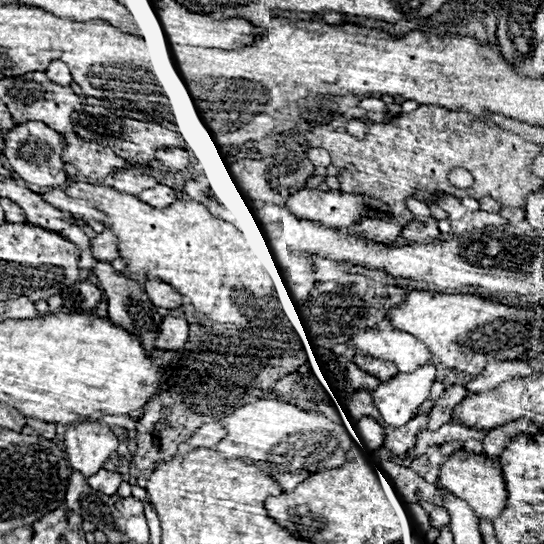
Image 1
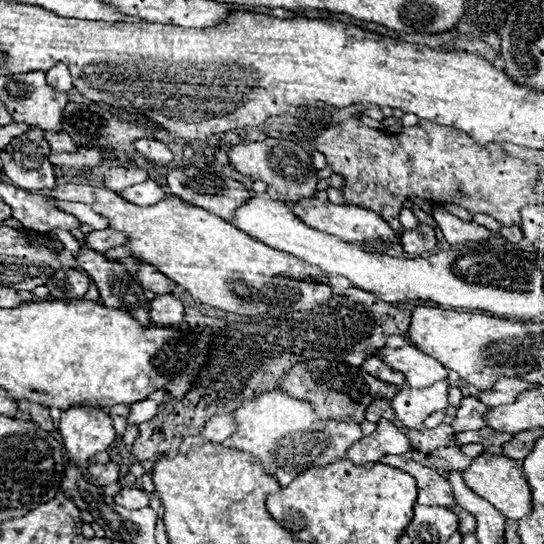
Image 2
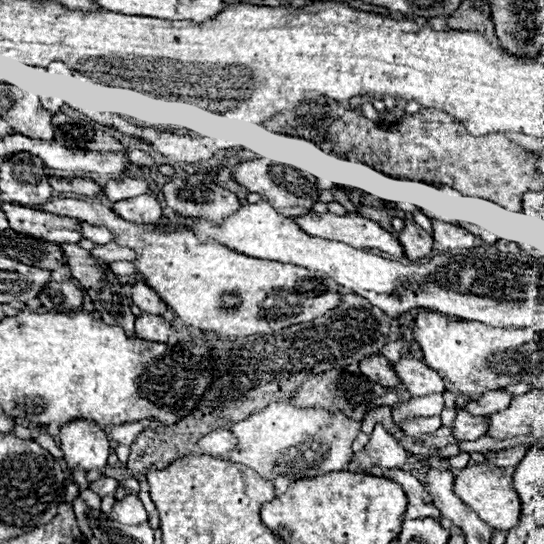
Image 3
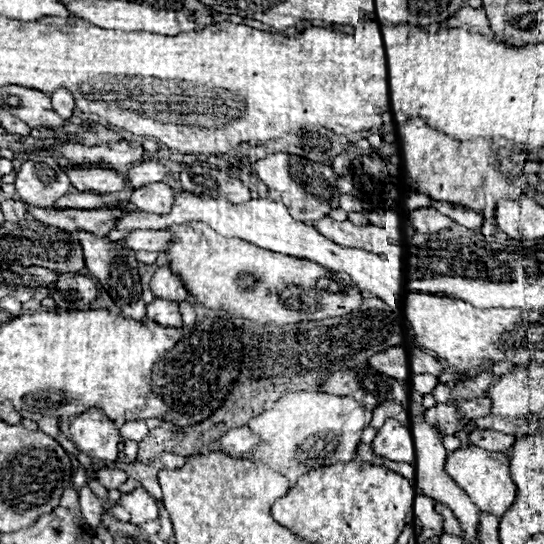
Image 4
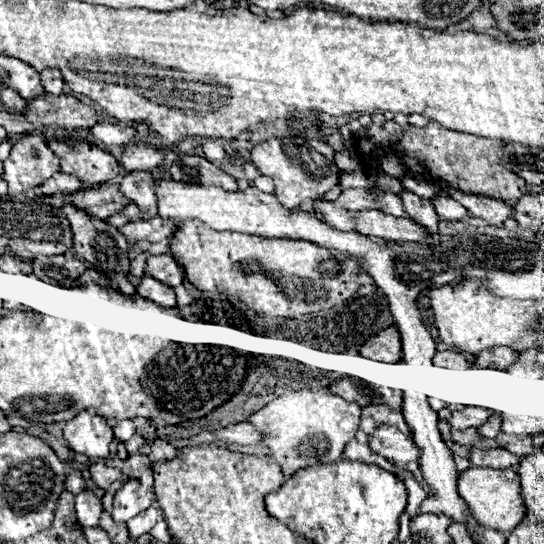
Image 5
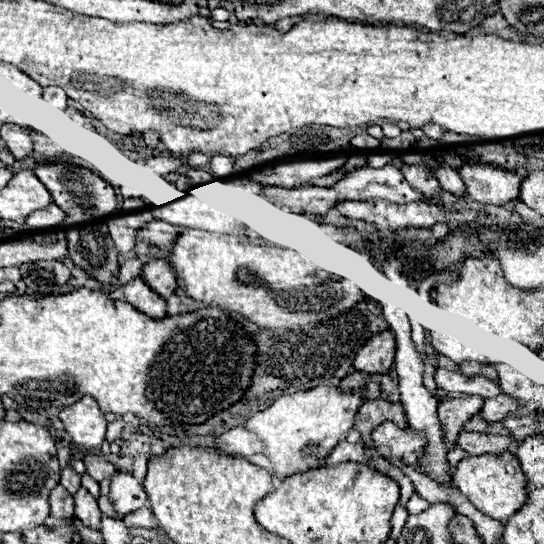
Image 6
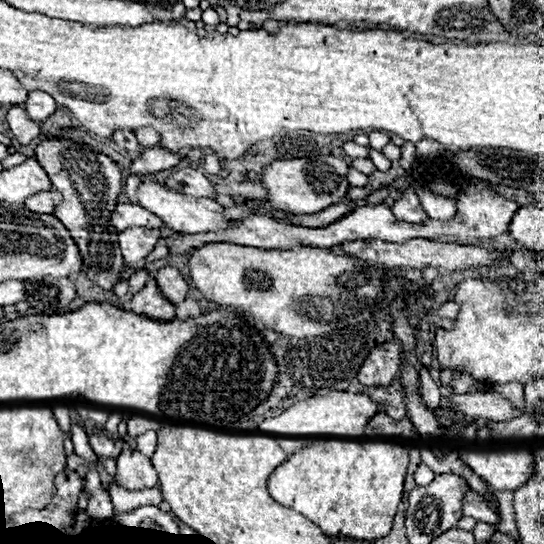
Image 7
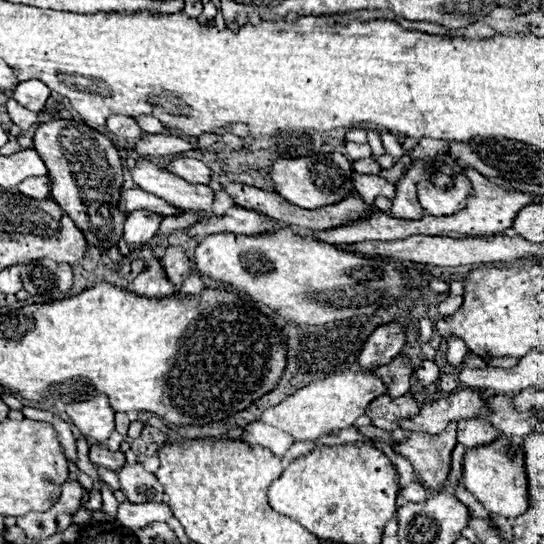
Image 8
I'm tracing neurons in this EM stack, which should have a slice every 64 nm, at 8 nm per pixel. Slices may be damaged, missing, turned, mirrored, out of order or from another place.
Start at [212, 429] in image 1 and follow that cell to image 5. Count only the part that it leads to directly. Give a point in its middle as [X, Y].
[243, 434]

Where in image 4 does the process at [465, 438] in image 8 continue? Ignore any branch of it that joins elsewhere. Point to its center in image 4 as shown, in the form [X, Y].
[492, 441]

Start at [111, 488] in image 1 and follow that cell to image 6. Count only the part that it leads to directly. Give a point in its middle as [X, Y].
[100, 469]

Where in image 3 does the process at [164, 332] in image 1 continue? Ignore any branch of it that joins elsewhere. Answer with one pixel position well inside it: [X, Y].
[152, 328]

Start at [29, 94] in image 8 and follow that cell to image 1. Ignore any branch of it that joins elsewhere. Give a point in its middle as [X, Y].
[59, 73]

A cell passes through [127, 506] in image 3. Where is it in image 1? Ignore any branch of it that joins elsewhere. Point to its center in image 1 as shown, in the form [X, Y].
[129, 507]

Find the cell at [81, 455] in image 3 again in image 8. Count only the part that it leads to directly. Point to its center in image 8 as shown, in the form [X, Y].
[95, 418]

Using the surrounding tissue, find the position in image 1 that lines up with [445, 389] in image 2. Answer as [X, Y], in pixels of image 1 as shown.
[431, 377]

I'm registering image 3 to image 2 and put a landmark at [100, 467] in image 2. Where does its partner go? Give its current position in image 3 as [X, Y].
[99, 484]

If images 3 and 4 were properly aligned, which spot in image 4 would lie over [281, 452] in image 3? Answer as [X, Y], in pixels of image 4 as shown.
[291, 447]

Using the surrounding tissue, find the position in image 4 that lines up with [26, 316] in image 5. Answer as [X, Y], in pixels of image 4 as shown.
[43, 315]

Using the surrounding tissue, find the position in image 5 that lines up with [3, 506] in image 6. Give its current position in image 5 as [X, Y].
[6, 514]

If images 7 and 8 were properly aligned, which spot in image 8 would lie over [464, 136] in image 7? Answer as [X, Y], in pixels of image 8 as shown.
[464, 129]

